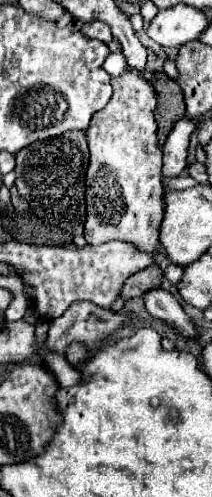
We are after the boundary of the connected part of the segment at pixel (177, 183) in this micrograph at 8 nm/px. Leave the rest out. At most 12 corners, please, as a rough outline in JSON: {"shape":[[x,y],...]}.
{"shape":[[170,178],[164,182],[166,192],[182,190],[196,186],[196,182],[188,178]]}

